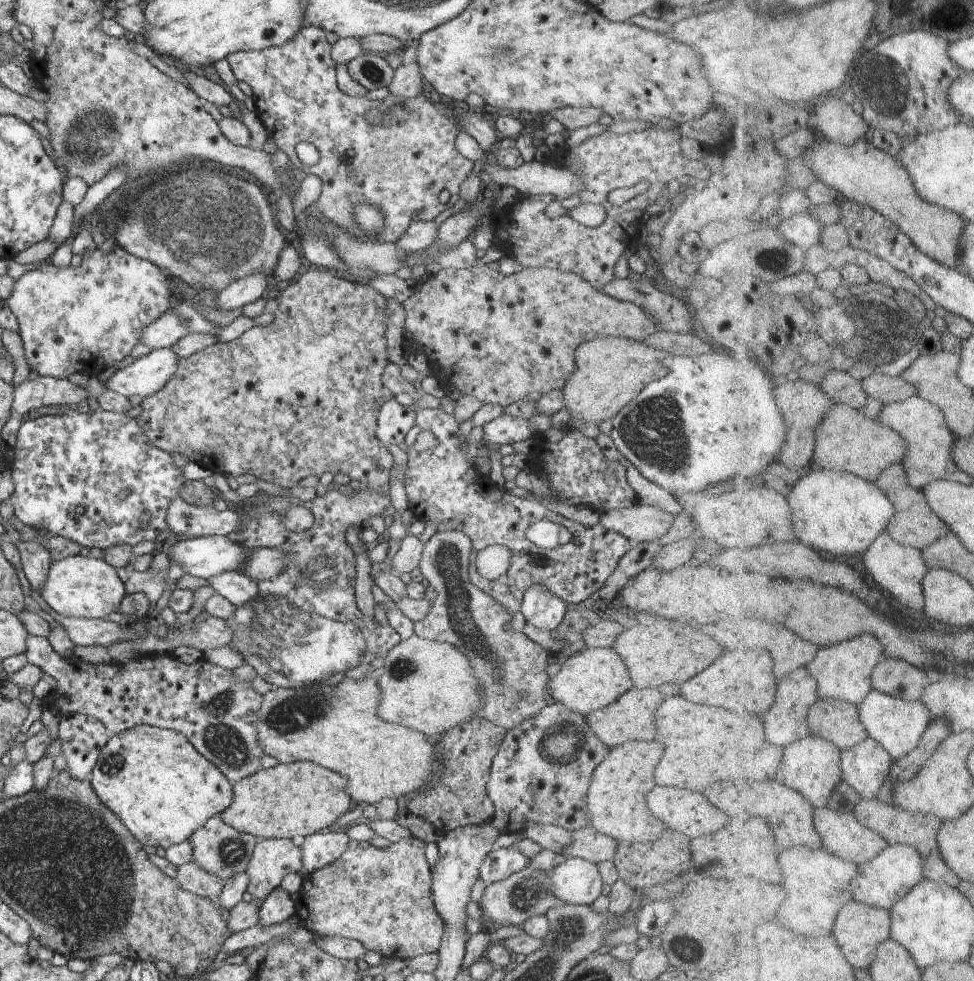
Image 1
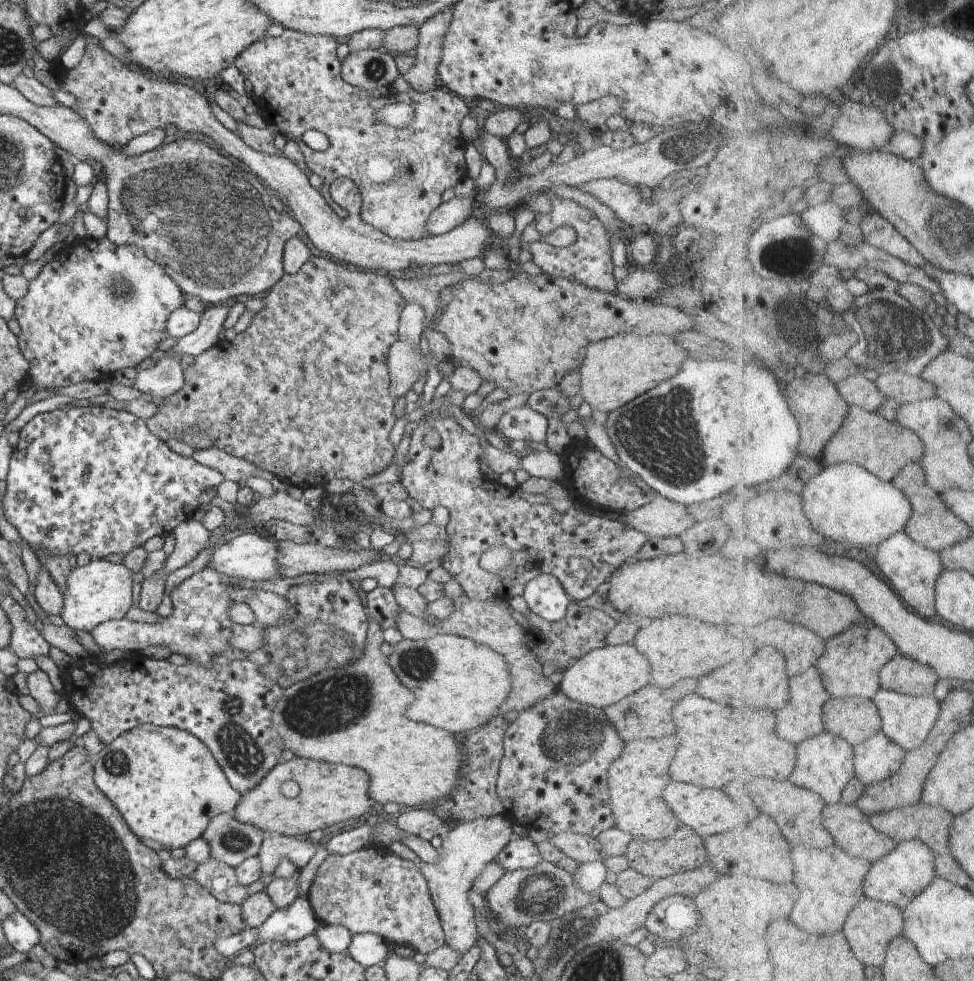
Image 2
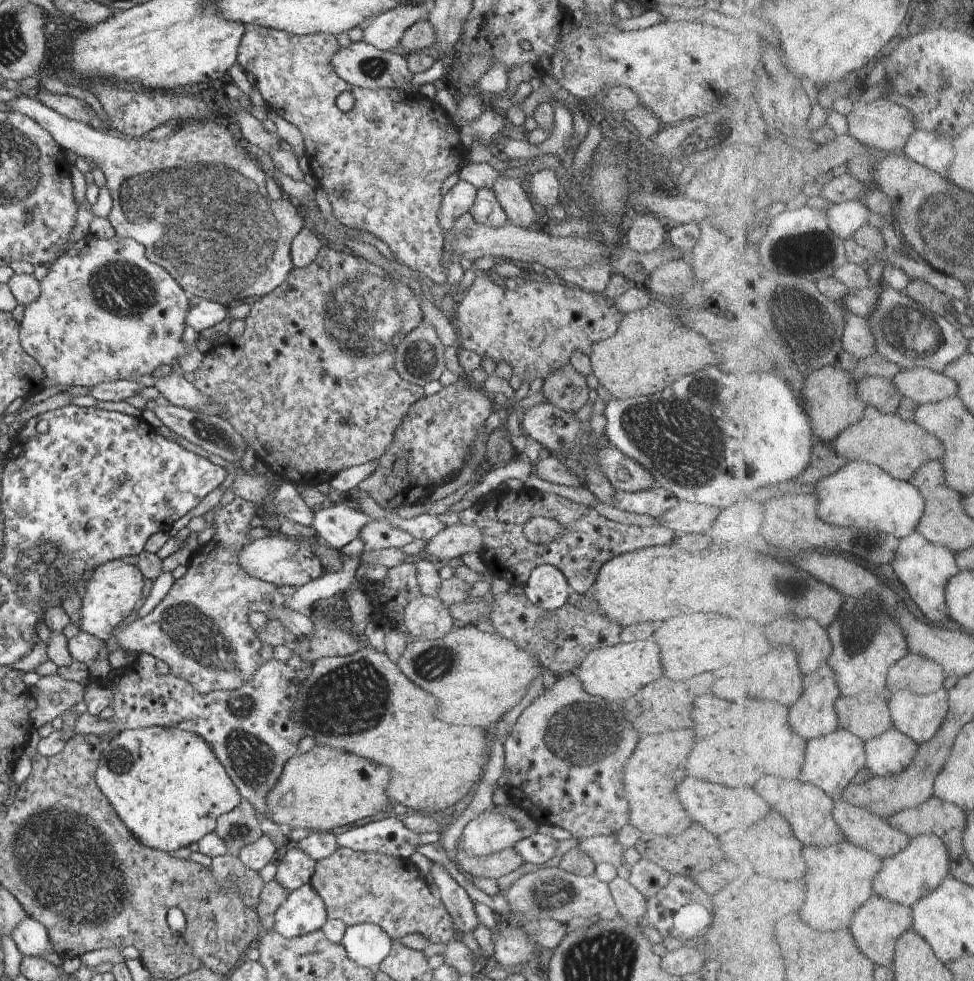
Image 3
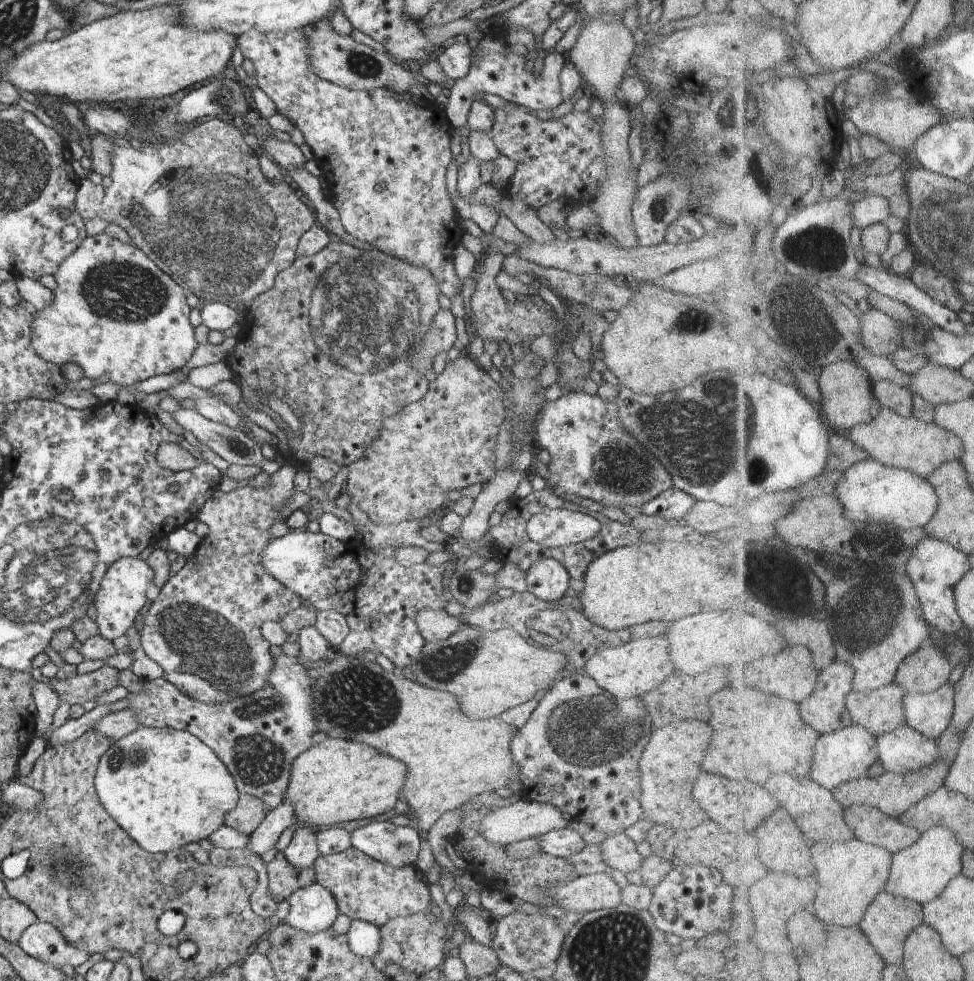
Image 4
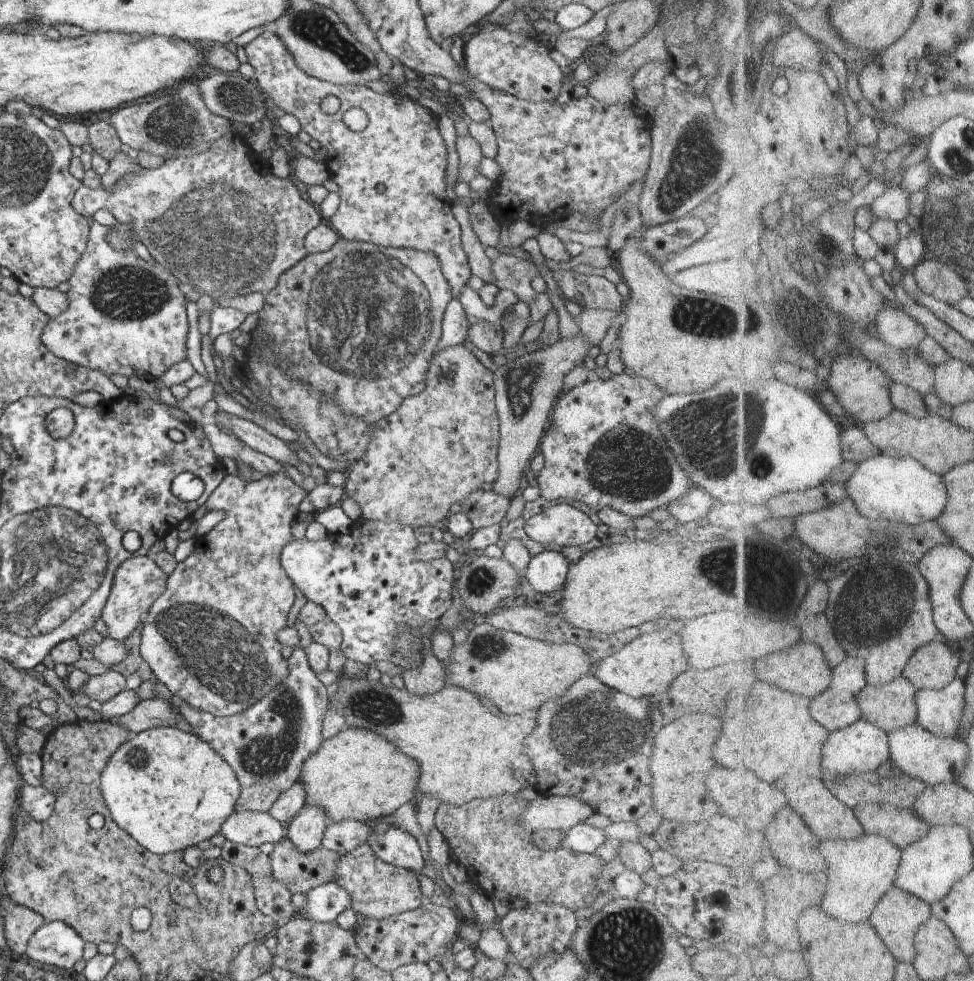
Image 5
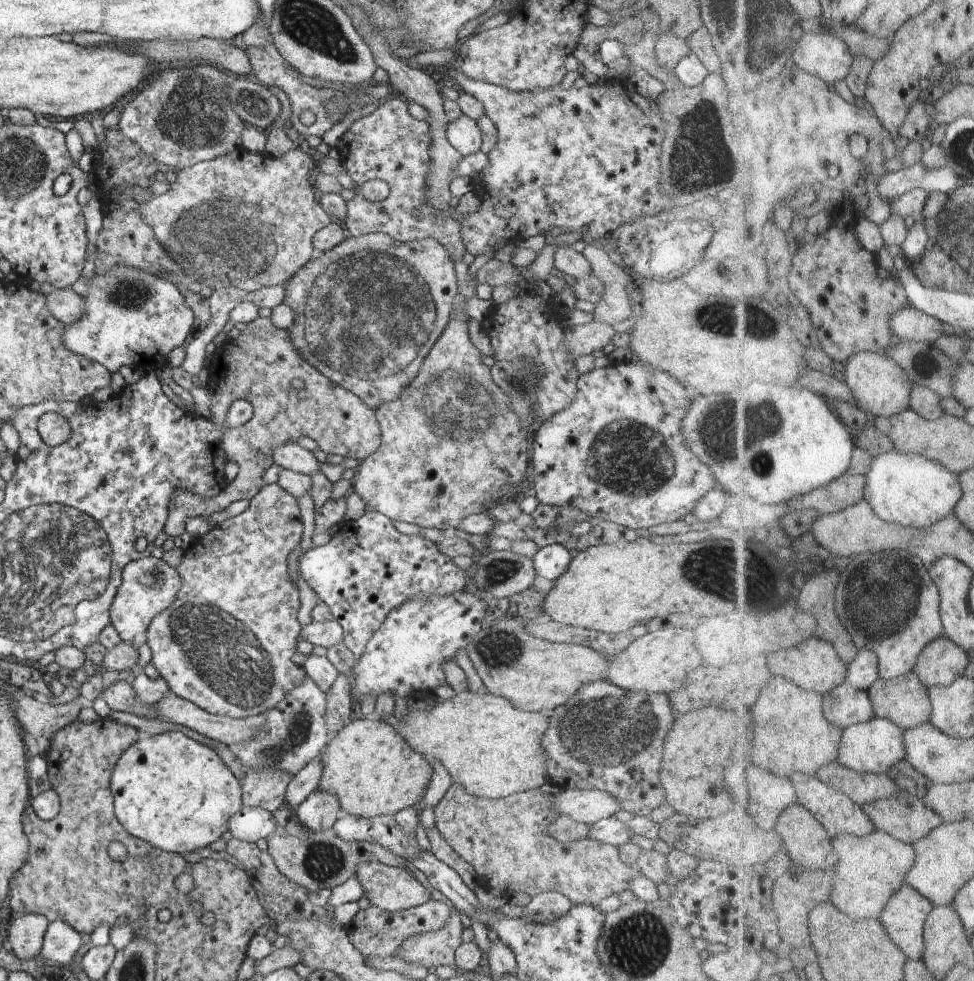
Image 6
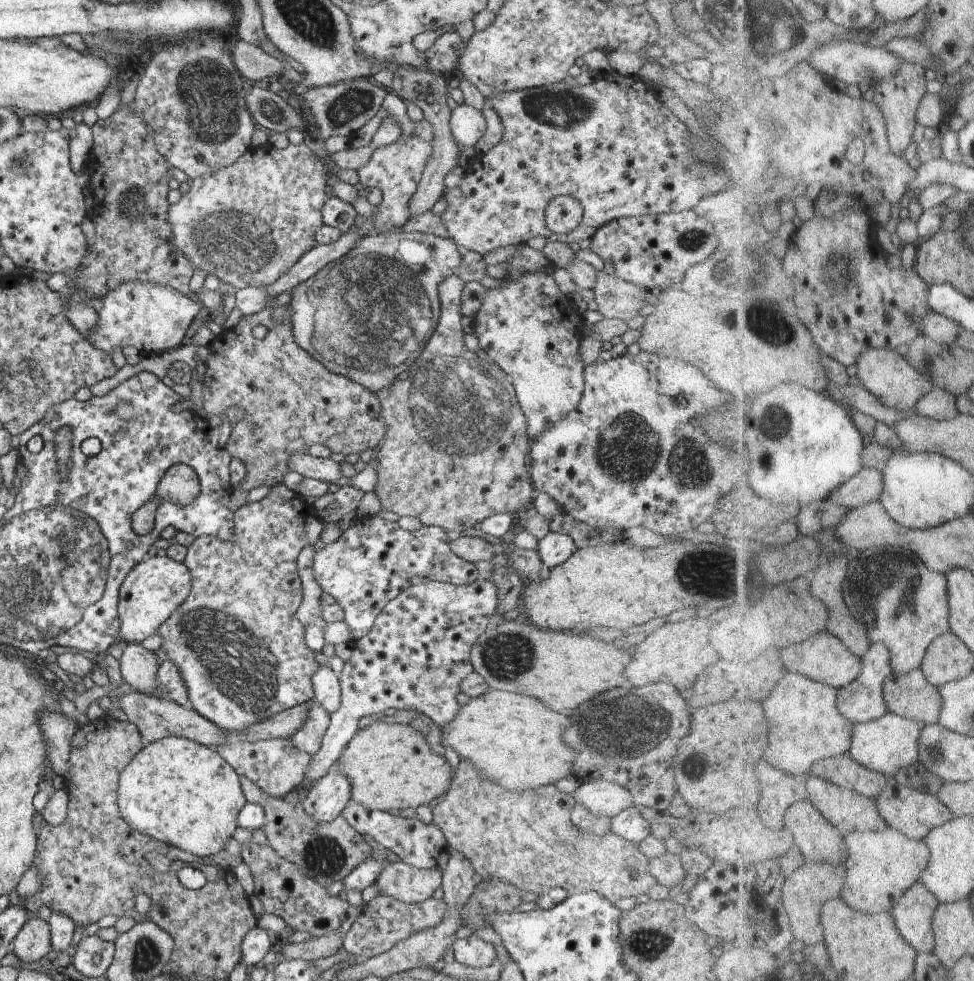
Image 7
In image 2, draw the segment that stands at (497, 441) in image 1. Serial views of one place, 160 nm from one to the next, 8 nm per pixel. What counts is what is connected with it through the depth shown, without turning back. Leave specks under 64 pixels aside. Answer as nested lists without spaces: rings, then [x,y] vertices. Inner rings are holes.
[[[522,405],[506,411],[498,423],[497,432],[506,436],[506,441],[524,439],[542,442],[542,440],[546,440],[546,433],[553,428],[554,421],[550,420],[545,414],[534,410],[530,405]]]

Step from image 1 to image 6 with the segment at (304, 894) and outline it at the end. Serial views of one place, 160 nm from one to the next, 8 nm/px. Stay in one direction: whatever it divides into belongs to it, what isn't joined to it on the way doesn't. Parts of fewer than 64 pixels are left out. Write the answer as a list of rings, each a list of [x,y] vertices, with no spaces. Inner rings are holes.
[[[372,861],[359,864],[355,876],[359,878],[364,889],[364,894],[371,902],[370,904],[376,905],[388,912],[409,909],[424,904],[431,899],[428,888],[425,888],[416,879],[416,876],[404,867],[391,867],[381,862]]]

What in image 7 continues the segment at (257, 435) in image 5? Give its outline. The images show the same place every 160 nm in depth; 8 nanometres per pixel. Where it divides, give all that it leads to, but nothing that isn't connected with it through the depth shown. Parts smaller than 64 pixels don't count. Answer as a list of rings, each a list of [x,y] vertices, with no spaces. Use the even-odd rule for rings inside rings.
[[[310,453],[294,454],[289,465],[292,471],[299,472],[306,479],[318,479],[329,484],[344,476],[341,463],[330,458],[314,457]]]

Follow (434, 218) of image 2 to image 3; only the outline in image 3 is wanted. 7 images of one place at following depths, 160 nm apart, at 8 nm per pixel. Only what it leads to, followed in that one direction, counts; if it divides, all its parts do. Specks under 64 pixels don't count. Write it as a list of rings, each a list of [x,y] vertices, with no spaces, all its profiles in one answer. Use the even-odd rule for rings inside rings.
[[[460,179],[443,196],[441,211],[439,212],[439,223],[444,230],[454,230],[456,219],[462,214],[469,212],[474,204],[477,188],[466,180]]]

